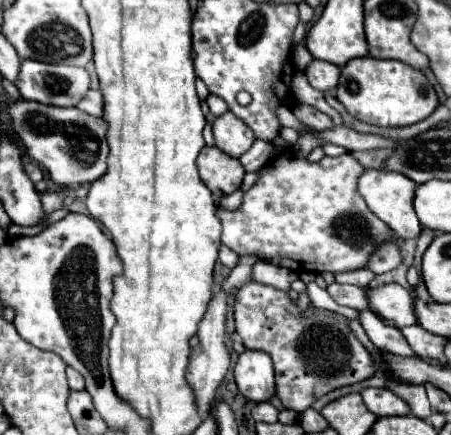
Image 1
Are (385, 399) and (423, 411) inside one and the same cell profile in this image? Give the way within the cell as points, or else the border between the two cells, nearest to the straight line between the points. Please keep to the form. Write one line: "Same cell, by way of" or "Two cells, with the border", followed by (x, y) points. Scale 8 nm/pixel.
Two cells, with the border (386, 387), (389, 387), (393, 392), (395, 392), (395, 394), (398, 394), (399, 398), (405, 399), (405, 402), (408, 402), (412, 415)

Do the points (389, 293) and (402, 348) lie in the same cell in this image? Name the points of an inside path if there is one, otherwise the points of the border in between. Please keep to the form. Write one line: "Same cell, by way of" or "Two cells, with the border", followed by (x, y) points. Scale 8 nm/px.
Two cells, with the border (368, 309), (371, 310), (371, 312), (377, 314), (377, 316), (379, 316), (379, 318), (381, 318), (381, 320), (385, 324), (400, 329)

